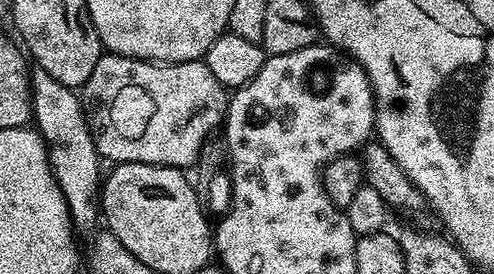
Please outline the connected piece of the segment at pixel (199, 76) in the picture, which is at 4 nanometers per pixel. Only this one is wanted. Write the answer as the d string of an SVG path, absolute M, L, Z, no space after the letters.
M111 52L101 53L98 64L94 64L94 72L90 72L90 80L82 87L82 98L84 104L84 115L88 118L88 127L92 133L92 139L101 159L109 163L119 164L122 162L141 162L142 164L158 164L159 166L179 166L188 168L188 165L200 154L204 141L212 133L221 129L222 123L228 113L229 91L218 80L214 80L214 72L202 60L194 62L143 62L141 58L127 58L121 54Z

